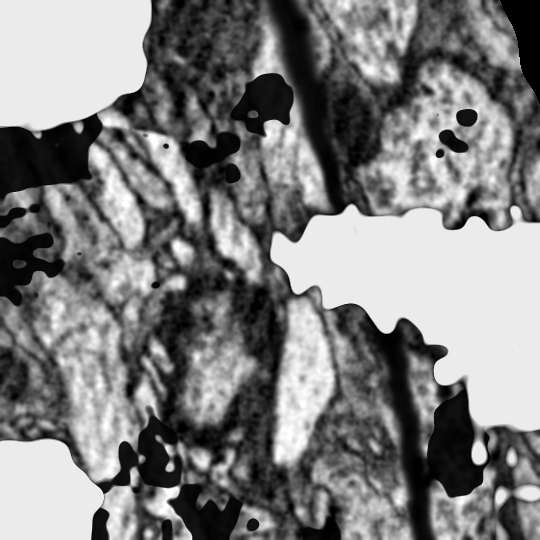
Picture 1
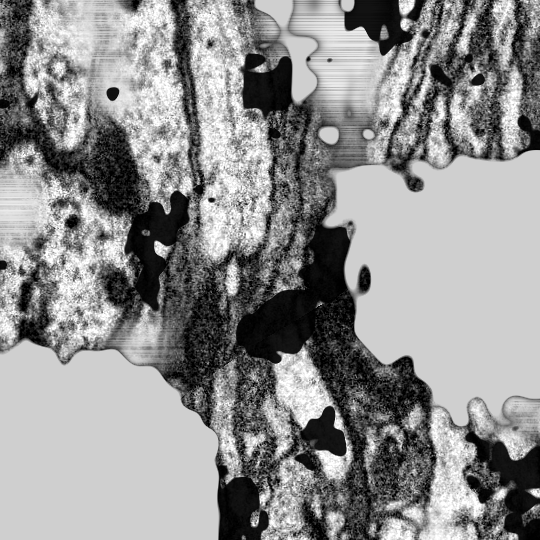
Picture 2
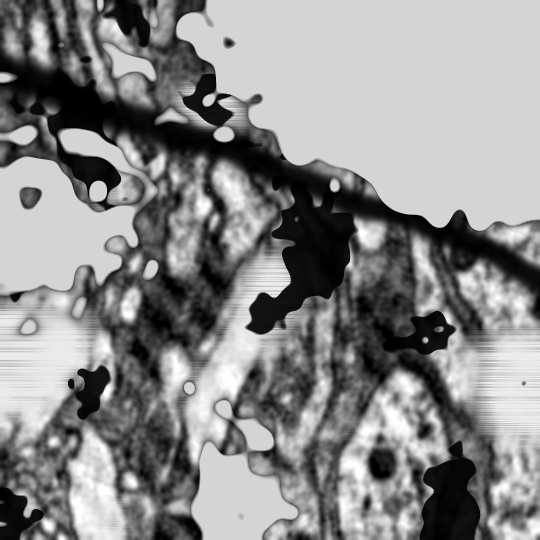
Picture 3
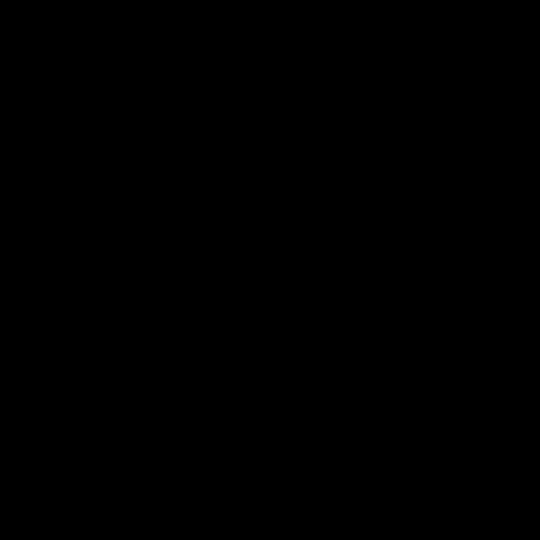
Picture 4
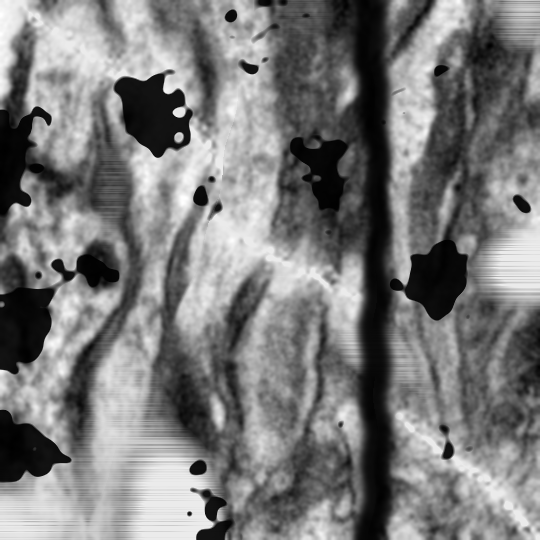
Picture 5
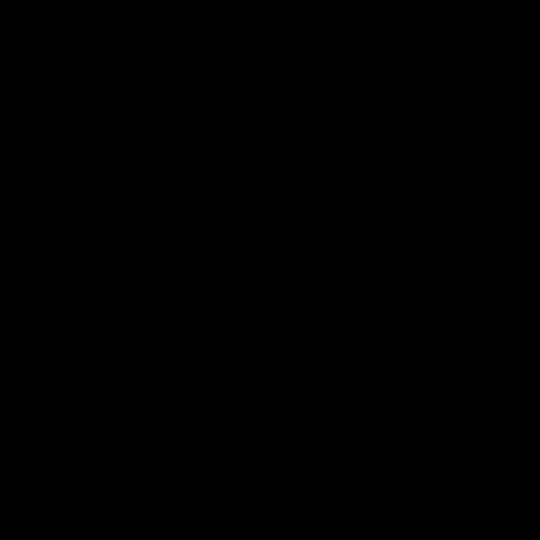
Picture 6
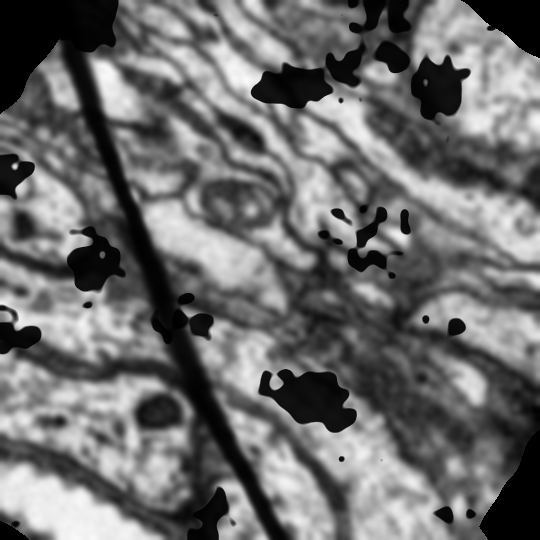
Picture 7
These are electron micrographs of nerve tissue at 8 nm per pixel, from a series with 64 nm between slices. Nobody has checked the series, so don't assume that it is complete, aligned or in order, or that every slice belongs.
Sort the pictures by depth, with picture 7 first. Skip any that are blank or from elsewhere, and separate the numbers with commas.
7, 5, 3, 2, 1

